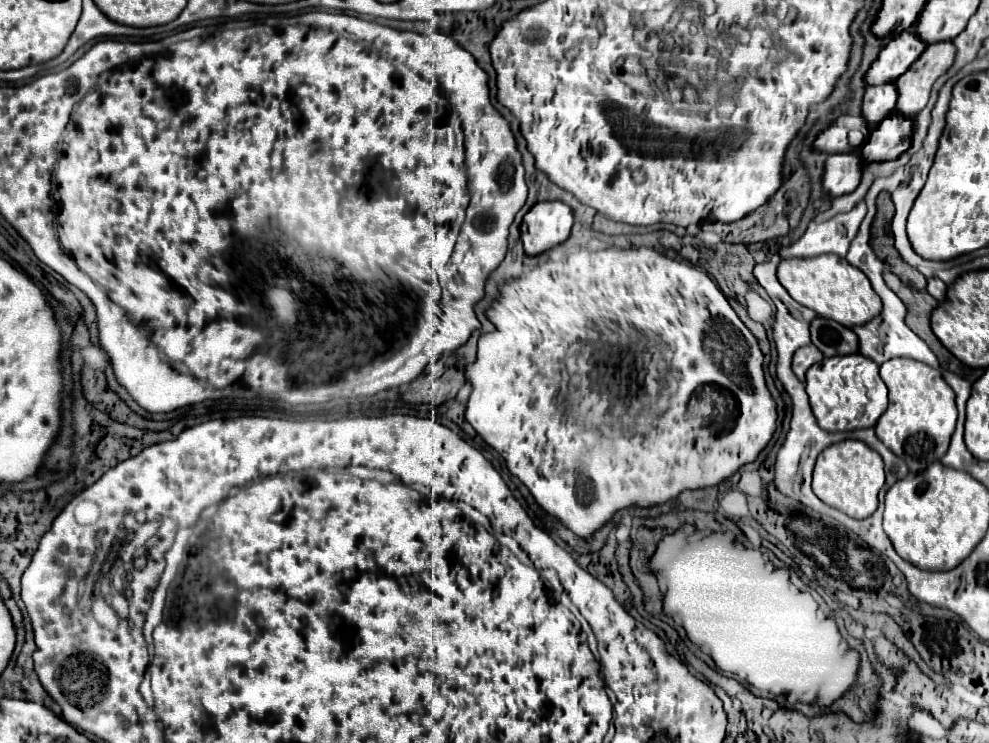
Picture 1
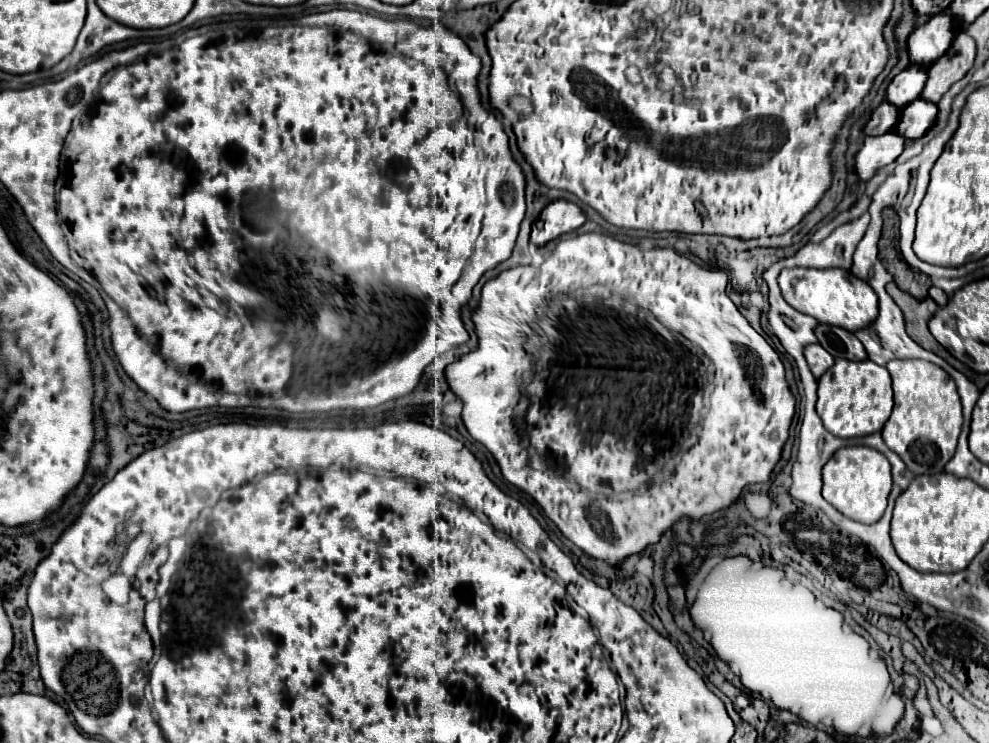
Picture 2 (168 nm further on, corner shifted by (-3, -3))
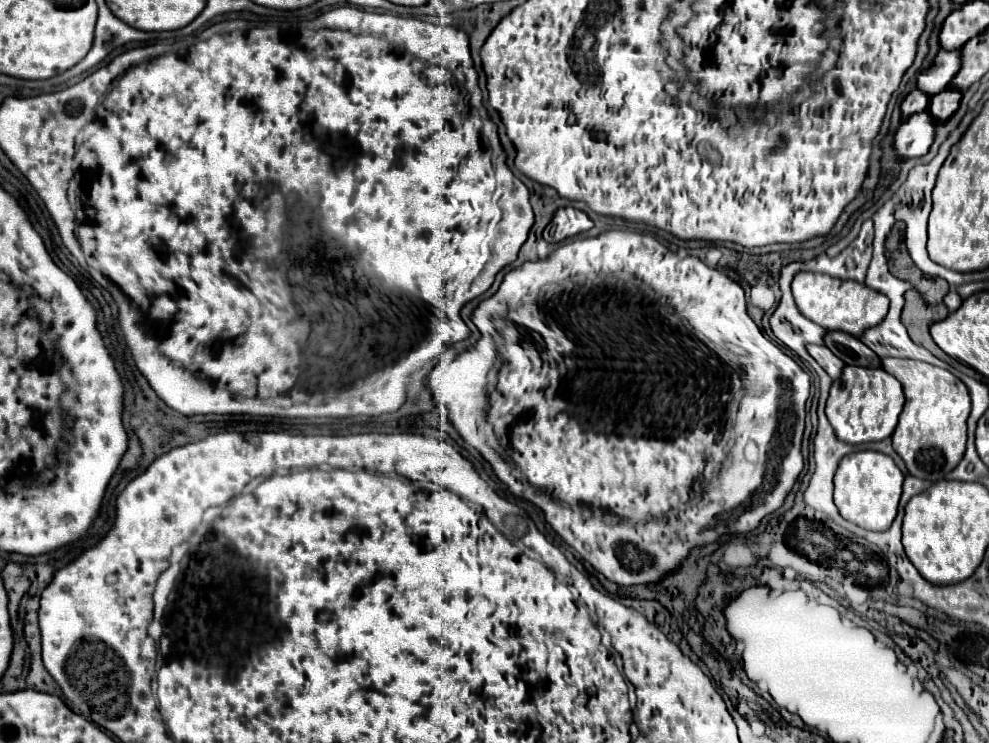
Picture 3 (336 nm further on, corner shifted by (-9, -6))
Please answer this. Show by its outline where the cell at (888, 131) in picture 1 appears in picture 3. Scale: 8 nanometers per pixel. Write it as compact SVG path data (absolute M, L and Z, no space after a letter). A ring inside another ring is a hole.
M945 89L939 95L933 95L929 99L929 113L937 123L945 123L957 111L959 101L961 101L961 93L959 91Z

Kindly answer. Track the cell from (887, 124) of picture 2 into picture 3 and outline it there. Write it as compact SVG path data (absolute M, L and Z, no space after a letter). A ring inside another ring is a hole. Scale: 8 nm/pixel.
M911 91L905 97L905 101L901 103L901 115L903 115L903 119L909 119L911 115L925 111L927 103L929 103L929 95L923 95L921 91Z

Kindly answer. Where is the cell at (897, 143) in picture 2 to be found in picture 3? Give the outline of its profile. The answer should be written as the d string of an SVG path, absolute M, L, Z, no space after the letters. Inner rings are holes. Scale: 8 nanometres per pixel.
M927 111L919 115L911 115L909 121L905 121L895 137L893 137L893 149L899 161L911 159L911 157L921 157L929 151L929 145L933 143L935 135L935 119Z

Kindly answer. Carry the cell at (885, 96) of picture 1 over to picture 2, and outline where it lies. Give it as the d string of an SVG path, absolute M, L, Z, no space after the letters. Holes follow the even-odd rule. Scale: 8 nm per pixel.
M913 64L901 74L897 74L887 88L887 100L891 104L897 104L899 108L917 100L921 96L921 88L925 88L927 72L929 72L929 66Z

